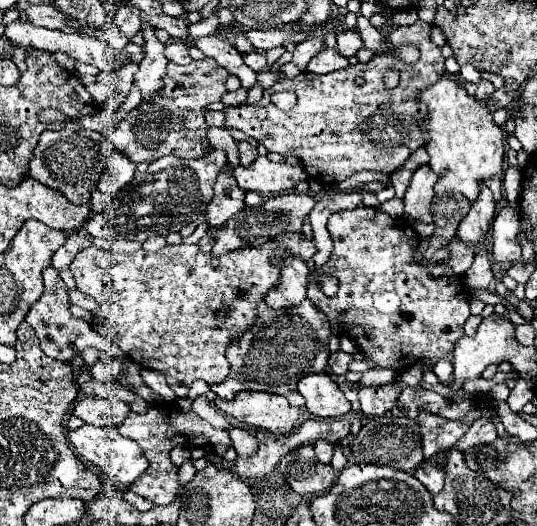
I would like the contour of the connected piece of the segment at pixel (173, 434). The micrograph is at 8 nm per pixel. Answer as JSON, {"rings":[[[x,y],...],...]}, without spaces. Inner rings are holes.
{"rings":[[[159,403],[159,405],[153,405],[149,413],[145,415],[139,415],[139,413],[129,413],[127,419],[119,425],[119,433],[123,437],[129,437],[129,439],[135,439],[147,461],[149,461],[149,469],[145,471],[145,475],[141,475],[141,479],[137,479],[135,483],[129,485],[129,491],[153,501],[155,505],[167,505],[175,499],[177,491],[179,491],[179,479],[177,474],[177,467],[171,463],[169,459],[169,451],[173,447],[185,446],[185,447],[204,447],[209,445],[217,445],[217,443],[223,443],[223,445],[231,445],[231,439],[229,435],[225,433],[225,429],[215,429],[211,427],[205,419],[201,419],[197,413],[179,413],[173,403]]]}

